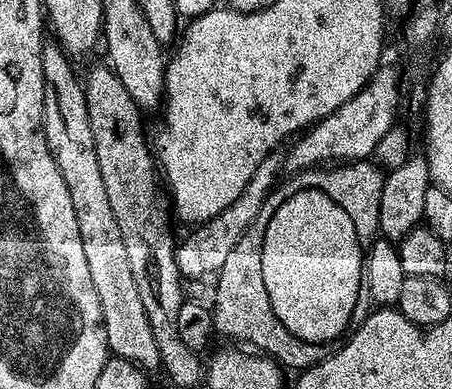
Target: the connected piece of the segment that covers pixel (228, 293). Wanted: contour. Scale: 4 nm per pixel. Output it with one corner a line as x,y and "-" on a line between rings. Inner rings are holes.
366,159
363,161
350,161
348,163
337,163
332,167
318,167
315,169
306,169
302,172
292,174
292,181
295,181
291,187
287,187
280,193
280,188
275,187
272,192
269,193
267,199
264,200
263,207
259,209
259,214
256,215
254,223
251,223
251,227
247,229
243,238
239,239
235,243
235,248
227,255
226,262
223,263
223,267
217,274
217,287
215,289
215,305
212,306
213,325
216,334
219,334
233,339
235,343
242,343
248,345
251,344
254,350
272,357
277,363
284,368
297,369
296,371
304,371
309,369
313,365
317,365
321,359
330,355
333,351
333,346
336,344
336,340
331,337
324,338
322,341
312,341
304,337
298,337
297,335
291,335
287,331
287,327
284,327
283,323
279,321
278,316
275,315
273,307
271,306
271,300
267,289
265,289
265,282
263,280
263,270
261,268
261,259
263,251
264,237
266,229
271,221
273,214
279,210
282,203
285,203
289,197
294,195
295,191
308,189
309,185
321,185
321,187
357,187
357,211
353,209
353,213
349,213
349,209
345,209
345,205
339,205
341,213
349,219
351,227
353,229
353,237
355,237
355,245
357,245
357,255
364,260
369,257
369,248
373,244
375,238
379,233
379,199
383,199
383,183
385,182
385,173
372,160

